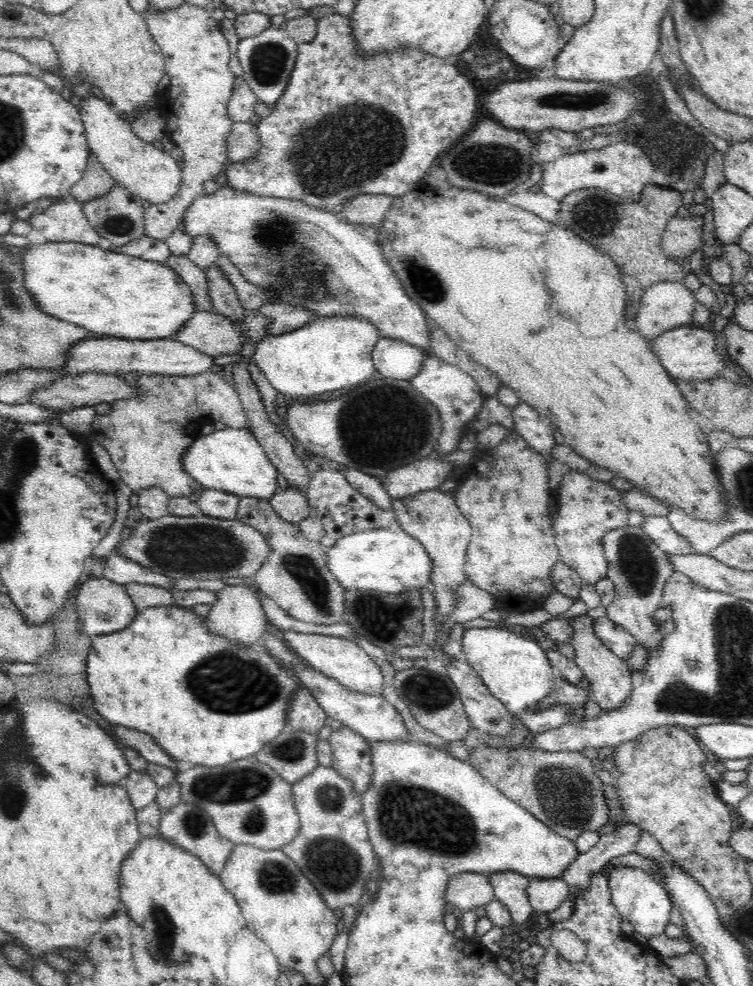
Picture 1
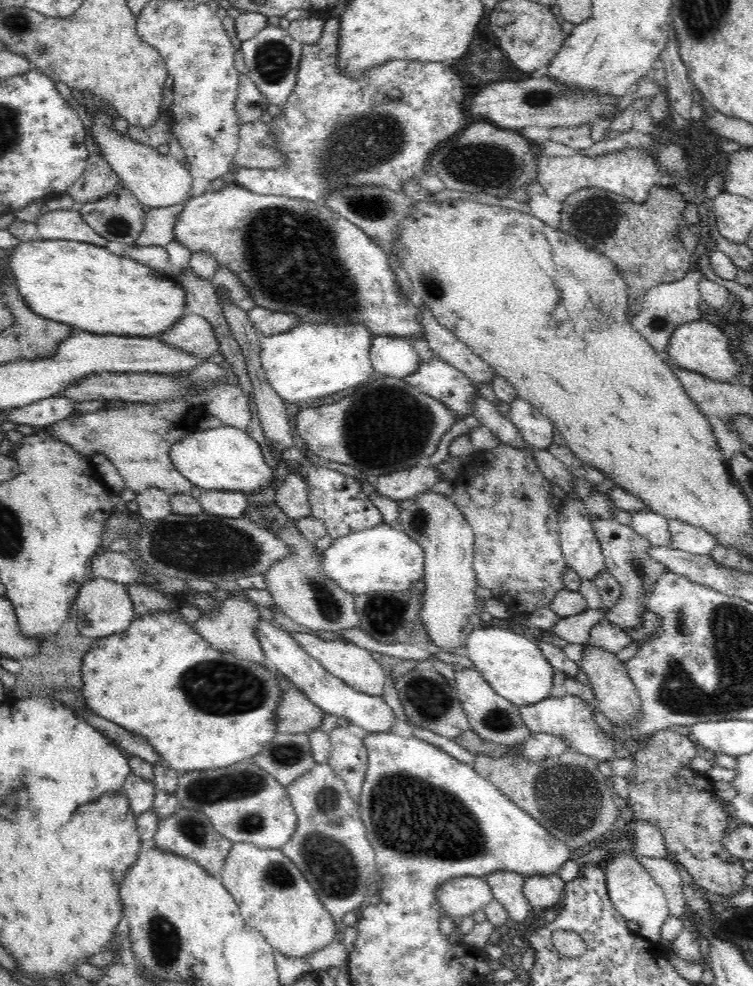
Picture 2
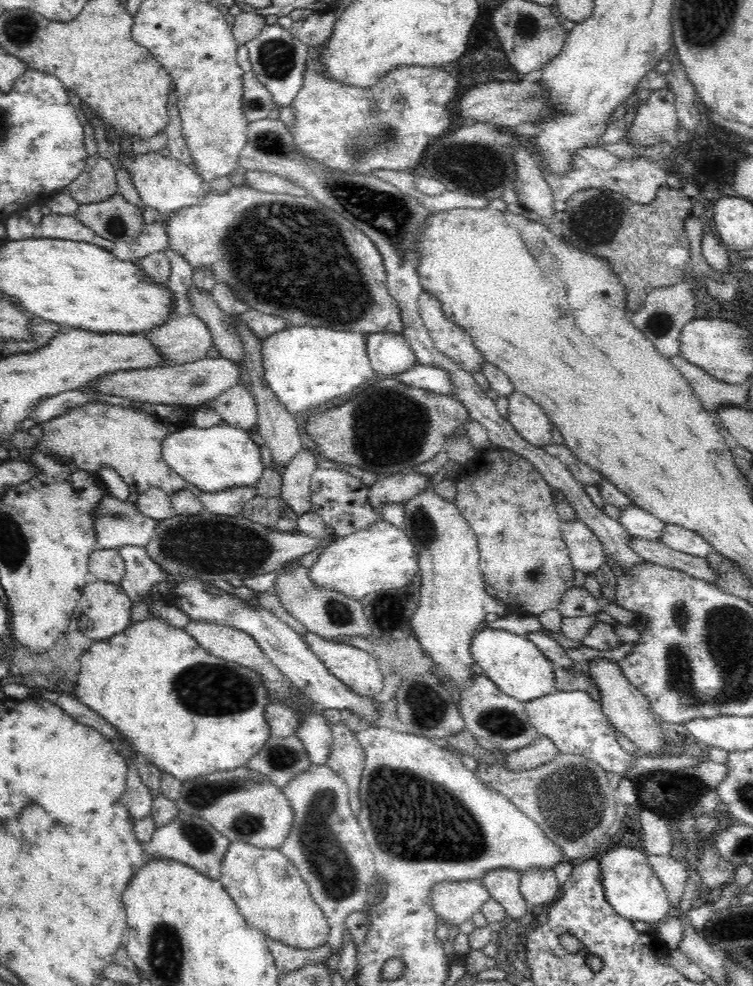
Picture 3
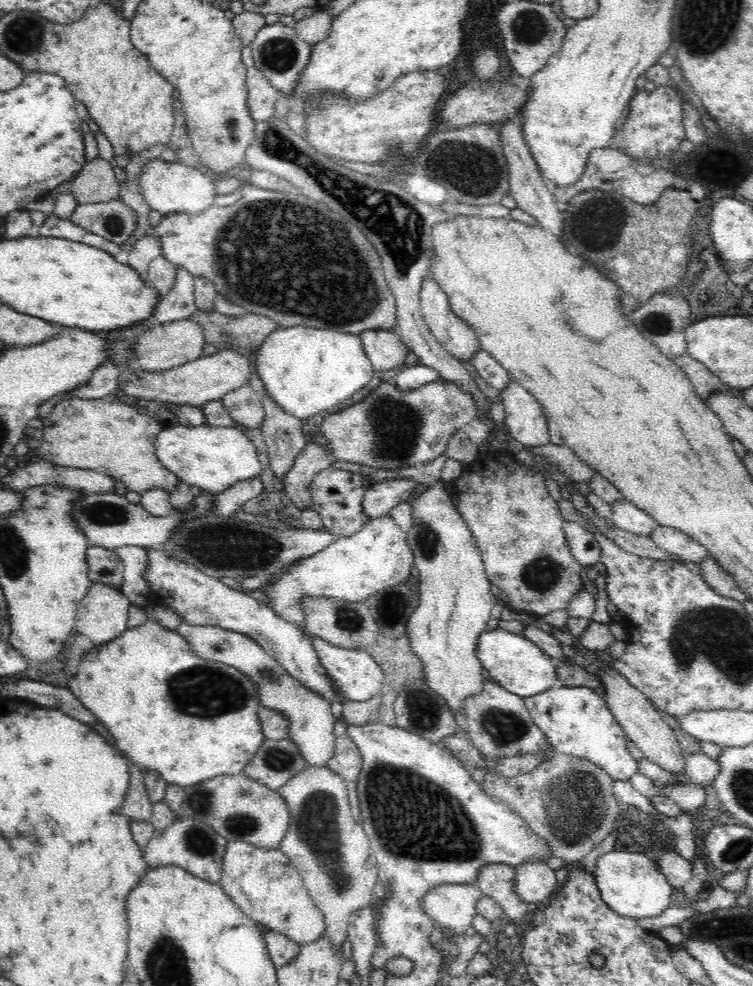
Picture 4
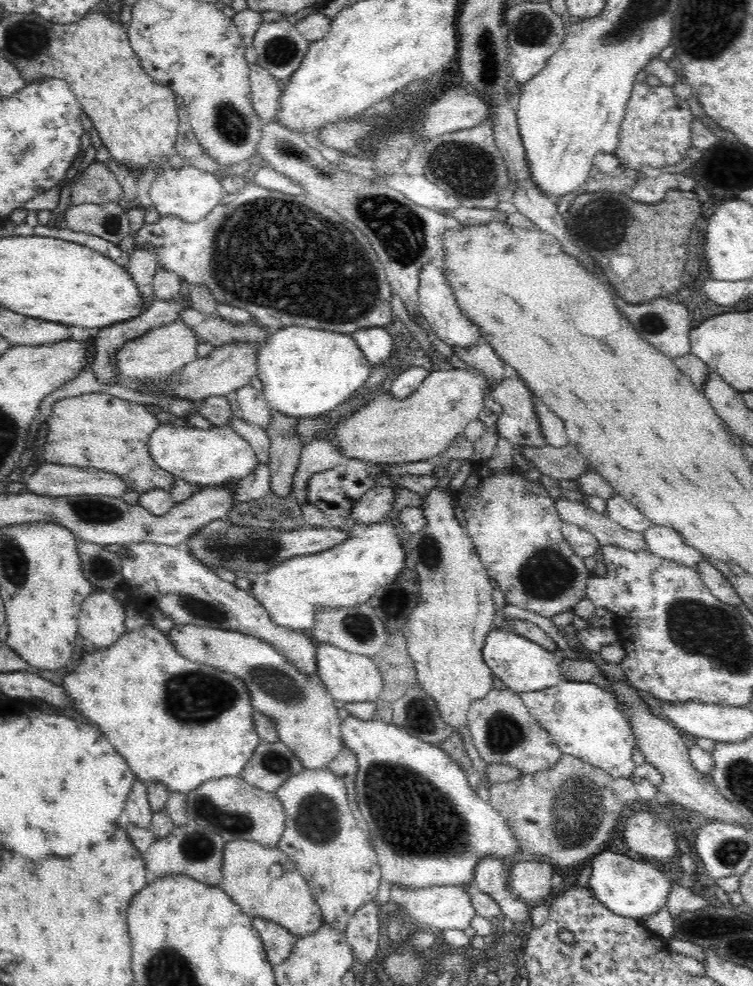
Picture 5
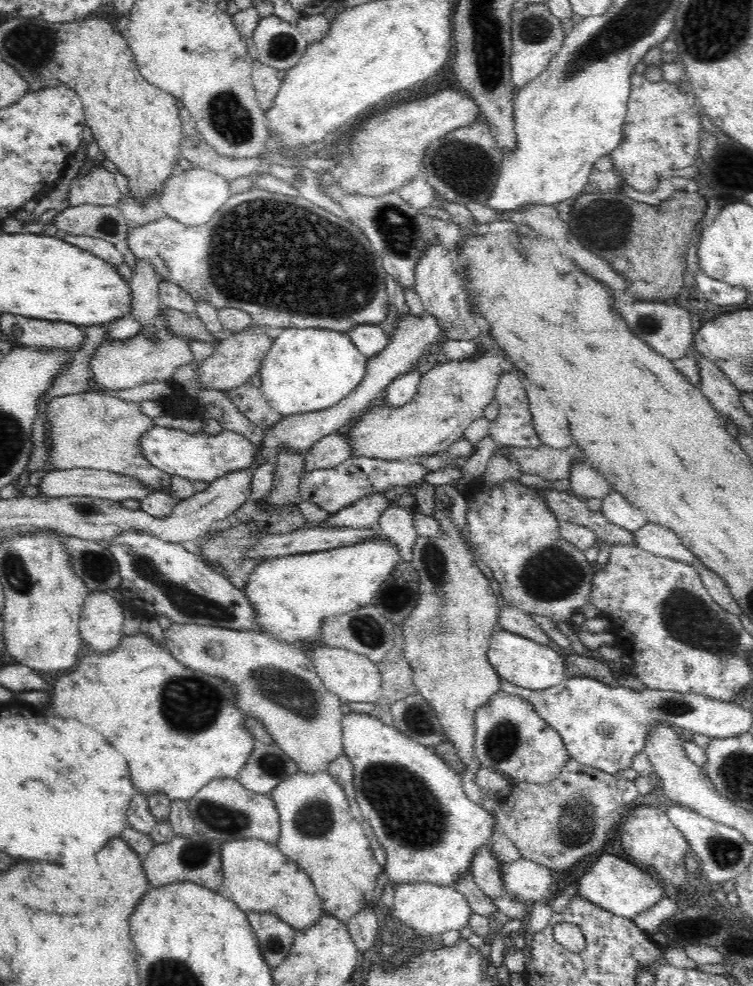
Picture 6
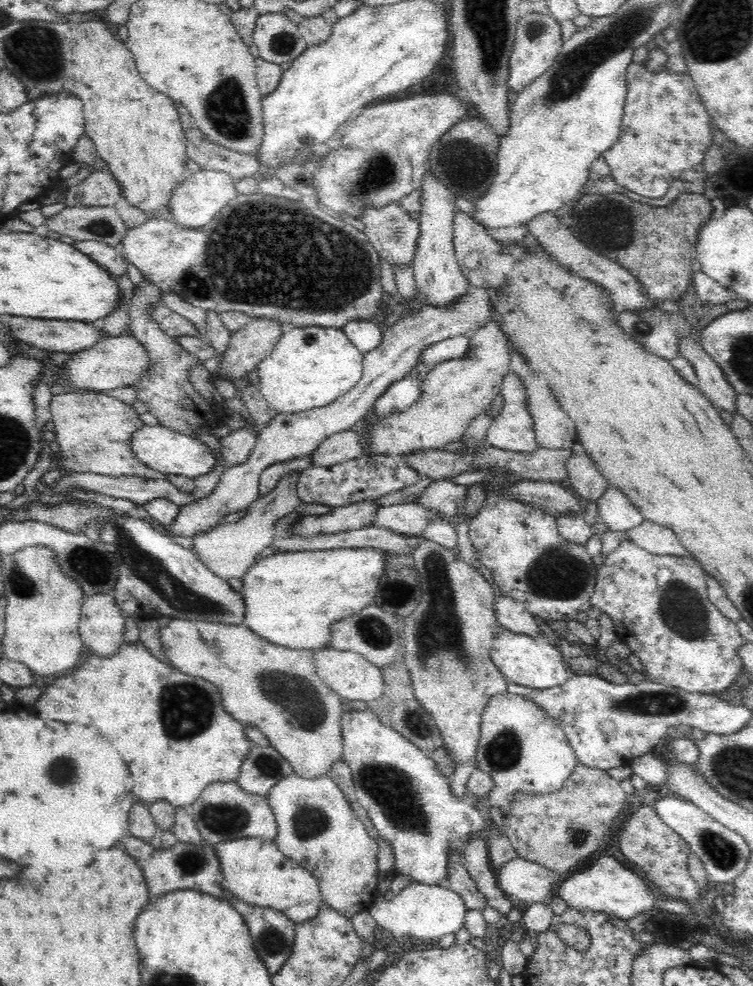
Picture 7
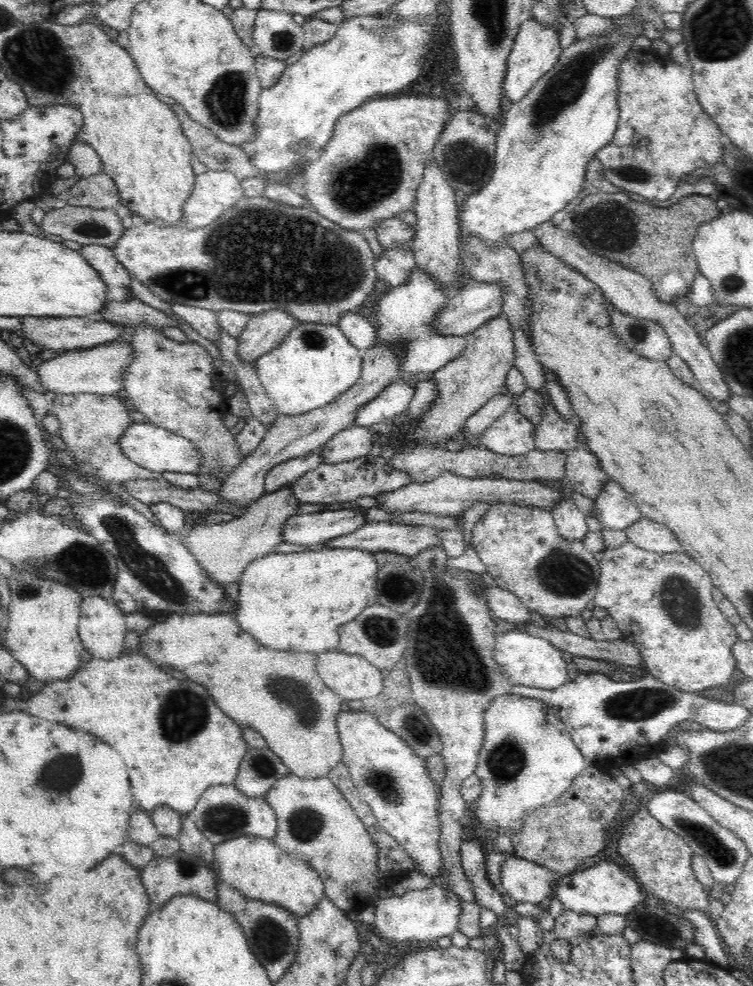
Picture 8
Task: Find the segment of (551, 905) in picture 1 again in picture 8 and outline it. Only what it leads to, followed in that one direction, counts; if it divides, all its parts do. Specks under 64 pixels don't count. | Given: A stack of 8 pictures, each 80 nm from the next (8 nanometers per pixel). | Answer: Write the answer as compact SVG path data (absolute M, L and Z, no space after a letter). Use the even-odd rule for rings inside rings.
M510 854L510 858L501 863L502 888L516 903L538 905L546 898L551 898L555 883L560 878L564 876L516 854Z

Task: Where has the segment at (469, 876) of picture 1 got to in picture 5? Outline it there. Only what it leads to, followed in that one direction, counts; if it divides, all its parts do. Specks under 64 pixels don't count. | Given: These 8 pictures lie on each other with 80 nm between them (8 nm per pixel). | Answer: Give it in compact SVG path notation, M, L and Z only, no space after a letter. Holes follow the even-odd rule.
M462 884L453 886L432 886L413 890L402 886L392 886L392 902L396 902L400 911L404 911L414 923L428 927L430 931L462 930L471 926L475 916L470 895L462 889Z

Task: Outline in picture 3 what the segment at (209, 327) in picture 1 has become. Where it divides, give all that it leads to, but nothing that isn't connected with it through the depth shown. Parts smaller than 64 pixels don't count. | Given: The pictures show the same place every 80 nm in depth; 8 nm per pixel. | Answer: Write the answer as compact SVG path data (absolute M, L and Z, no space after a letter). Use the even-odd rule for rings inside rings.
M194 314L172 317L141 335L152 343L161 362L170 366L203 359L213 346L210 329Z

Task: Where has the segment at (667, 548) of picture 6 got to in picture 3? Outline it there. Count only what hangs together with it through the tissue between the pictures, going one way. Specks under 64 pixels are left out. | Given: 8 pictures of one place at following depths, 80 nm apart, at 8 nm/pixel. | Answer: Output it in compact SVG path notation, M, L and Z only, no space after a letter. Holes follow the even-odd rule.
M667 524L659 542L670 549L700 558L706 558L714 551L712 545L704 541L694 530L686 530L677 524Z

